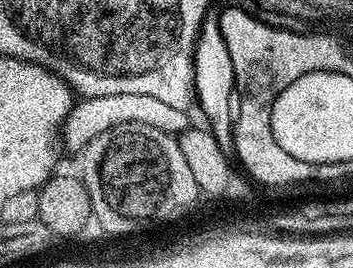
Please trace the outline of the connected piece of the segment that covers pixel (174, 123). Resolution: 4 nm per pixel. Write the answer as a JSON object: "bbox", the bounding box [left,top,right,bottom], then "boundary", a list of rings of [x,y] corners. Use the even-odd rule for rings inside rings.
{"bbox":[66,93,192,148],"boundary":[[[112,93],[104,97],[86,97],[77,102],[71,108],[70,118],[66,125],[70,137],[77,144],[77,148],[84,148],[100,133],[108,133],[116,125],[128,125],[129,123],[143,123],[152,125],[152,129],[160,129],[164,133],[172,136],[179,136],[191,126],[192,120],[189,119],[186,111],[176,109],[172,105],[166,105],[157,97],[147,97],[145,93]]]}

